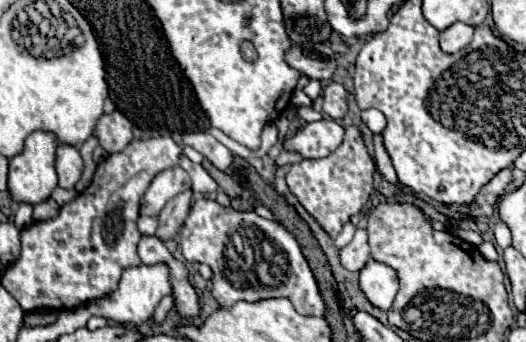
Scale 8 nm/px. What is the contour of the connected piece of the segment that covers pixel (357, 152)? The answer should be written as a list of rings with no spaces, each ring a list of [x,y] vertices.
[[[348,127],[342,145],[334,153],[322,159],[302,159],[300,163],[294,163],[286,175],[286,183],[304,209],[332,239],[336,239],[342,225],[366,205],[372,193],[372,173],[374,161],[360,139],[360,131],[356,127]]]

